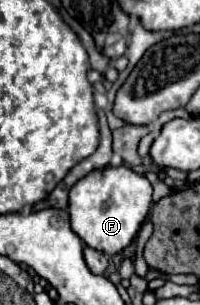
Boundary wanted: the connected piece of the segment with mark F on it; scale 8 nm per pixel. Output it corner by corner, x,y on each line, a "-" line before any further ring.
119,165
119,167
105,167
105,169
95,169
91,173
87,173
85,177
81,177
69,191
69,215
71,215
71,227
73,231
83,239
83,243
87,243
89,247
103,251
107,255
119,253
123,251
139,233
143,221
147,219
149,207
151,207
151,193
153,187
147,181
147,177
143,173
135,173
131,167
127,165

